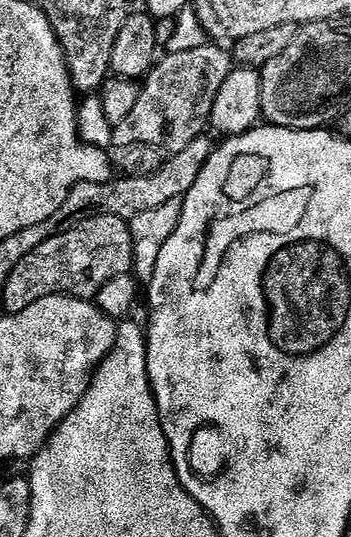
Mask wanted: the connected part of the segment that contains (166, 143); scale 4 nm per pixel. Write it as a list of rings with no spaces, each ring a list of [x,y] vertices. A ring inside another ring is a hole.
[[[214,44],[187,52],[166,53],[144,79],[139,104],[131,108],[131,116],[114,125],[113,146],[124,148],[135,144],[155,144],[170,155],[187,149],[207,130],[213,98],[219,96],[223,80],[227,80],[233,69],[235,62],[230,51],[220,50]]]

